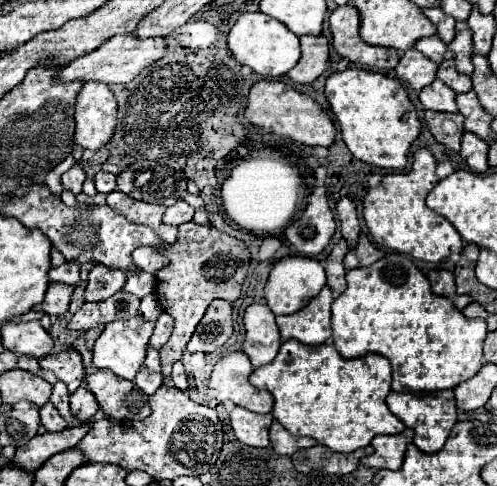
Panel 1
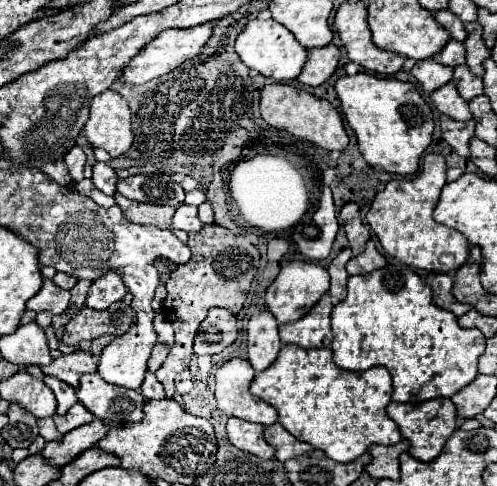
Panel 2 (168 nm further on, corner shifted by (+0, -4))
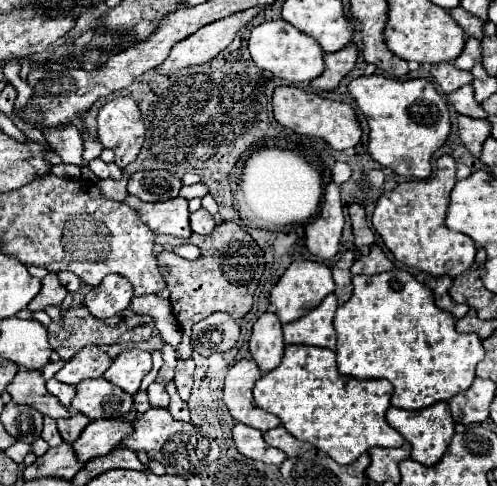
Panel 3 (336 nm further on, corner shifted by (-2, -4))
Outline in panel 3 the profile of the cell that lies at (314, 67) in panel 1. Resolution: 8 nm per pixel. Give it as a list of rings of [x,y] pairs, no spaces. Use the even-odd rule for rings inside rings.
[[[351,44],[339,52],[325,54],[325,72],[323,72],[323,76],[315,78],[311,82],[311,86],[319,92],[335,90],[341,84],[341,80],[355,68],[357,60],[359,60],[359,50],[355,44]]]

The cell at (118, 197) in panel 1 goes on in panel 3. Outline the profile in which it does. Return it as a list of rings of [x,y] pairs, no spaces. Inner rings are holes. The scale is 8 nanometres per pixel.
[[[135,196],[125,198],[131,208],[137,210],[143,222],[155,232],[155,234],[171,234],[177,238],[189,238],[189,208],[187,200],[177,196],[167,202],[143,202]]]

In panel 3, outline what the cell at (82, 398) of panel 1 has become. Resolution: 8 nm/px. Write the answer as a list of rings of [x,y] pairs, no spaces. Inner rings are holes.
[[[73,414],[71,418],[61,418],[61,420],[57,420],[59,434],[61,434],[63,442],[73,444],[73,442],[81,436],[81,432],[85,430],[85,426],[87,426],[89,422],[91,422],[91,420],[89,420],[87,416],[83,416],[83,414]]]

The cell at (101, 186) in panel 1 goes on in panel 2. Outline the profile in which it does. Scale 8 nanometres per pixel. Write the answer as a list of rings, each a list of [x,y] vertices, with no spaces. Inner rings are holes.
[[[97,162],[93,166],[93,184],[97,190],[101,190],[107,196],[115,196],[115,184],[119,180],[119,176],[115,174],[115,170],[103,162]]]

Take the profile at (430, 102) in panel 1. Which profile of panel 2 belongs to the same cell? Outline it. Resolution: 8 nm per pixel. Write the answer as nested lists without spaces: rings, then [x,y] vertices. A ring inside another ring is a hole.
[[[445,84],[441,88],[437,88],[433,94],[431,94],[431,102],[435,104],[435,108],[449,116],[451,120],[459,120],[459,122],[465,122],[465,120],[471,120],[471,112],[469,112],[469,106],[467,102],[457,94],[457,88],[455,84]]]

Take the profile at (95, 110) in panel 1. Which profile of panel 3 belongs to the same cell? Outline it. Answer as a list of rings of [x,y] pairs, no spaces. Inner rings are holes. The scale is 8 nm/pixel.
[[[119,96],[107,102],[97,116],[99,142],[115,152],[115,164],[123,170],[131,164],[145,140],[145,126],[137,102],[129,96]]]

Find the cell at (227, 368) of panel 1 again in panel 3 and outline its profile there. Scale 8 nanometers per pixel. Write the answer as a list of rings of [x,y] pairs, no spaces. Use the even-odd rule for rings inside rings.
[[[239,360],[235,366],[229,368],[225,378],[225,404],[235,418],[235,422],[247,424],[261,432],[267,432],[279,426],[279,418],[269,414],[263,408],[255,406],[253,400],[253,386],[261,378],[261,370],[253,360]]]

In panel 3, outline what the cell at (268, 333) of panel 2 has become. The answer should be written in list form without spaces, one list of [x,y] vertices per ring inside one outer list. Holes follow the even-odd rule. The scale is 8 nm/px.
[[[271,312],[261,314],[257,318],[257,322],[253,324],[249,352],[263,374],[271,372],[273,368],[277,368],[281,364],[283,348],[285,348],[285,342],[283,342],[279,316],[271,314]]]

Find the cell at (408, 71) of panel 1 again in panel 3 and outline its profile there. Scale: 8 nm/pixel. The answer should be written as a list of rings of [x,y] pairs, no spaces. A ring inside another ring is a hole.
[[[449,62],[435,64],[435,66],[431,68],[431,74],[433,74],[435,84],[439,86],[439,90],[441,90],[443,94],[451,94],[453,90],[457,90],[457,88],[461,88],[461,86],[473,82],[473,74],[471,74],[471,72],[459,70],[459,68],[455,68],[453,64],[449,64]]]

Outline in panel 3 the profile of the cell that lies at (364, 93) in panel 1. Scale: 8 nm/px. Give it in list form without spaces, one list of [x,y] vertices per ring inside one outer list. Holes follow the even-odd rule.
[[[373,74],[351,80],[349,92],[369,122],[369,154],[373,160],[401,176],[429,178],[433,172],[431,156],[451,132],[447,100],[437,92],[435,84],[423,78],[397,80]]]

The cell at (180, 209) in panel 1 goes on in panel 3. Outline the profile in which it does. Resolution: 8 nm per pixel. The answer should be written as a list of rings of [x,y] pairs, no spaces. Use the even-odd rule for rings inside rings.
[[[199,208],[197,212],[191,214],[191,230],[195,234],[207,236],[207,234],[211,234],[215,230],[215,226],[217,226],[217,222],[215,222],[215,218],[207,210]]]

